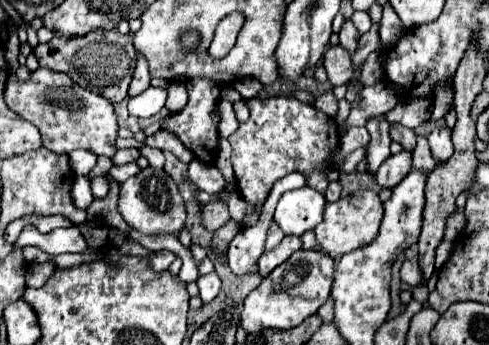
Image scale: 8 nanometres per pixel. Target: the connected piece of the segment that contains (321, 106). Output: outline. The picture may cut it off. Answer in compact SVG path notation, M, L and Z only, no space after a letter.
M327 92L327 94L319 96L319 98L315 100L315 104L313 104L313 106L315 106L317 110L325 112L327 116L335 116L335 114L337 114L337 100L335 100L333 92Z

